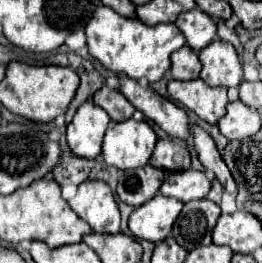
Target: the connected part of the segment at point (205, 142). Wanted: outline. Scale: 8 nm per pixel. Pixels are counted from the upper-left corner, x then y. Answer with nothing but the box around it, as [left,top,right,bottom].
[190,123,238,193]

